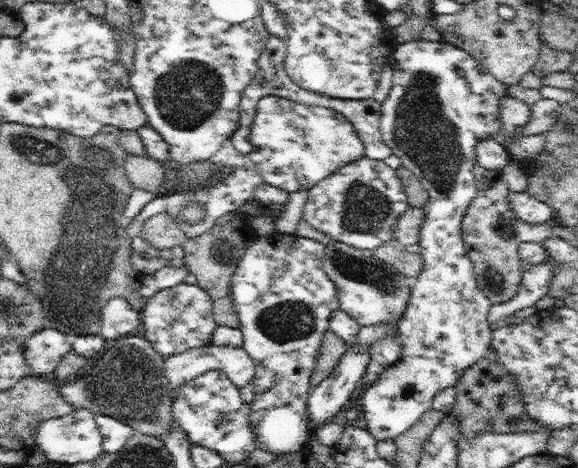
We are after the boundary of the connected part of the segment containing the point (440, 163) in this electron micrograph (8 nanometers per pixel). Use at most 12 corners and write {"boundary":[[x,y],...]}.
{"boundary":[[447,41],[392,57],[384,142],[428,191],[398,360],[362,398],[396,439],[489,350],[461,224],[507,86]]}

